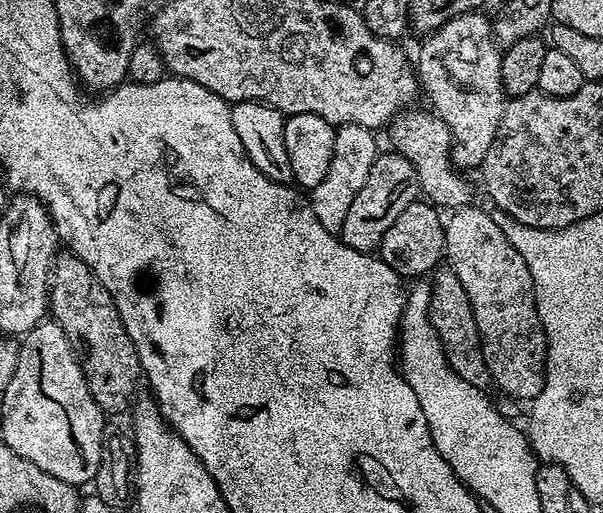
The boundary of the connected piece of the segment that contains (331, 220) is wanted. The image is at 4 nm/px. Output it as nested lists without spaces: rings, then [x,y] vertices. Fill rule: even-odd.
[[[340,125],[336,128],[333,139],[333,163],[329,163],[329,172],[317,187],[310,190],[309,208],[317,215],[317,223],[325,227],[325,231],[336,235],[345,223],[345,215],[349,215],[349,206],[357,199],[357,191],[365,187],[365,179],[369,179],[369,171],[373,168],[375,158],[379,156],[380,146],[375,146],[376,134],[360,125]]]

